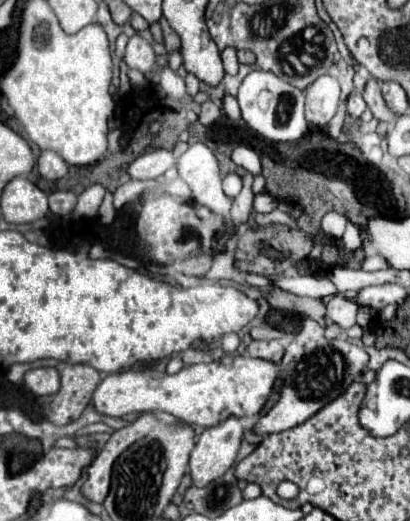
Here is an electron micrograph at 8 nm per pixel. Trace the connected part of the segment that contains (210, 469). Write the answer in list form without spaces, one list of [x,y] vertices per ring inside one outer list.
[[[229,415],[225,421],[213,427],[207,427],[199,435],[189,459],[193,485],[205,487],[207,483],[219,479],[235,463],[241,441],[243,427],[235,415]]]

